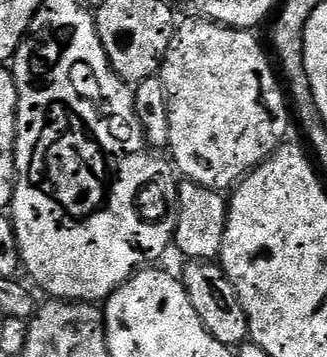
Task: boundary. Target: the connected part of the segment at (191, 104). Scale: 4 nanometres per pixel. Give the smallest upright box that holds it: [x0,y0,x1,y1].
[161,18,289,193]

